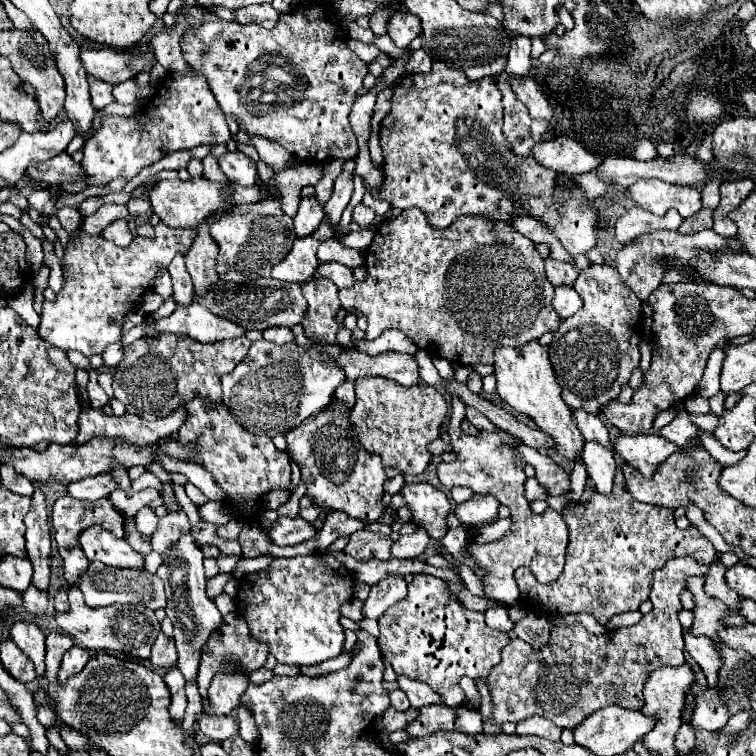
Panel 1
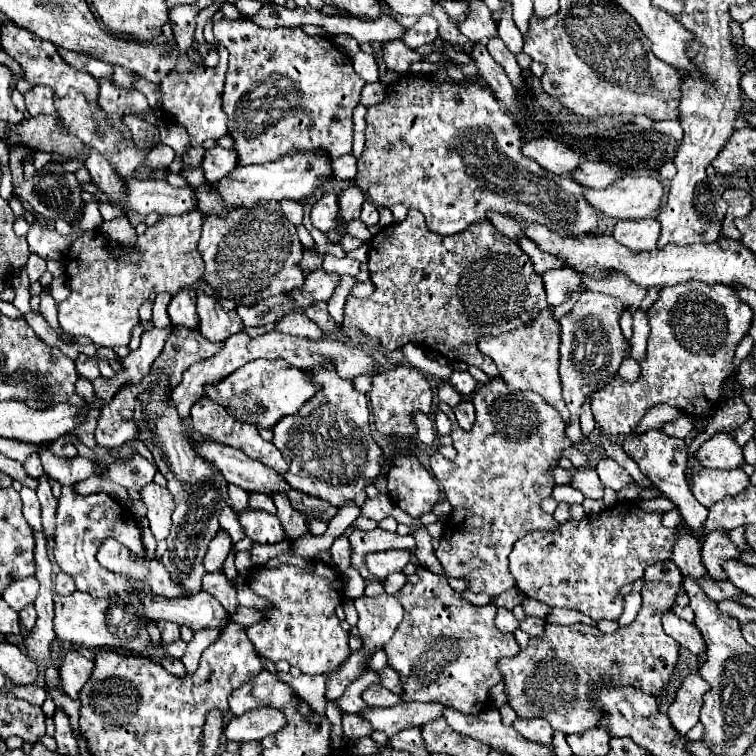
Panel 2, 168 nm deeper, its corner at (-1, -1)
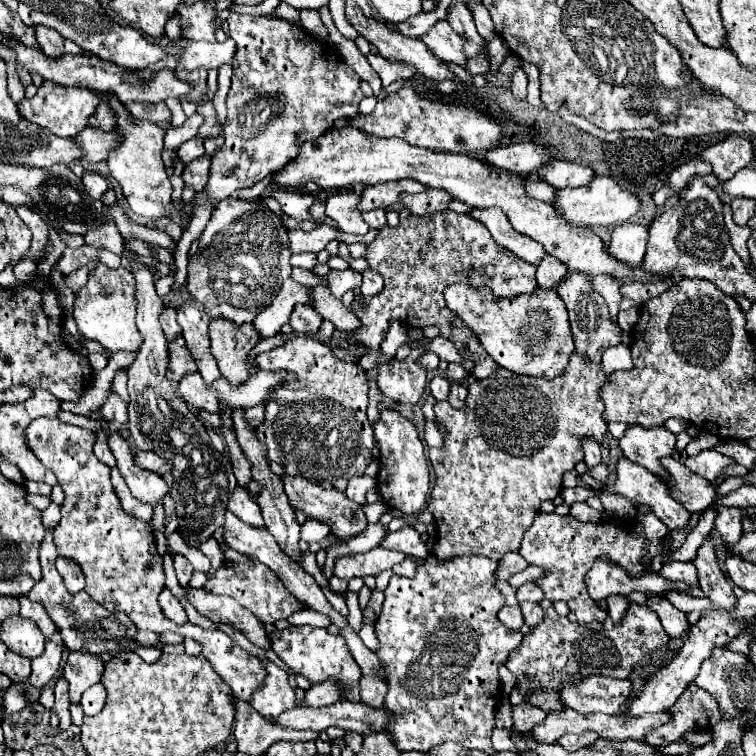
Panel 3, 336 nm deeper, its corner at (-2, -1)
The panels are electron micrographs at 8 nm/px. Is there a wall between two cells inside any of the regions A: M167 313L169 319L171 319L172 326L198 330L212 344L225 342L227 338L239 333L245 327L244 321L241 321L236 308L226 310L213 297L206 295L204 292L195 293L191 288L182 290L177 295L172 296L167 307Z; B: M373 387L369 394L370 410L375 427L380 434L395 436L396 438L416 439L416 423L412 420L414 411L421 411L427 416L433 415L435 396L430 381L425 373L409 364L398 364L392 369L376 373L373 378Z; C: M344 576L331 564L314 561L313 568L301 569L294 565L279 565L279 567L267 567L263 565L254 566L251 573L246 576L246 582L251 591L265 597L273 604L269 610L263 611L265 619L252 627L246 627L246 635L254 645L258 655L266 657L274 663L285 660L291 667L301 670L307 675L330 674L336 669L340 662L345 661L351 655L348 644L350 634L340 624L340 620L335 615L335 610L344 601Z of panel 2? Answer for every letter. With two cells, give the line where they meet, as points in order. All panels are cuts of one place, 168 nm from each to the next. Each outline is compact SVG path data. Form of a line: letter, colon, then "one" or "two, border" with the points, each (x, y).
A: two, border (198, 293), (195, 305), (199, 319), (198, 329)
B: one
C: one

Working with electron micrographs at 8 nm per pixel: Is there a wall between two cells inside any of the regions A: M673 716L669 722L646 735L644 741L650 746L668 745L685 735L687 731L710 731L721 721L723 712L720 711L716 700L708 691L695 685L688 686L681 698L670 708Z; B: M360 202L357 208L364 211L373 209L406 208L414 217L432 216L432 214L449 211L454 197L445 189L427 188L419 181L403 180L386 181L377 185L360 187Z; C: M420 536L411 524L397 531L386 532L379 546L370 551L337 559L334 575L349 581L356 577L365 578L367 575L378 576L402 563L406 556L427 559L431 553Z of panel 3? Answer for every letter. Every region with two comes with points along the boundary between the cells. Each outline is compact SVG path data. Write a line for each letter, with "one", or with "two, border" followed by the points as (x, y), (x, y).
A: one
B: two, border (427, 189), (418, 193), (401, 192), (398, 195), (398, 206)
C: two, border (379, 546), (390, 549), (394, 548), (405, 556)

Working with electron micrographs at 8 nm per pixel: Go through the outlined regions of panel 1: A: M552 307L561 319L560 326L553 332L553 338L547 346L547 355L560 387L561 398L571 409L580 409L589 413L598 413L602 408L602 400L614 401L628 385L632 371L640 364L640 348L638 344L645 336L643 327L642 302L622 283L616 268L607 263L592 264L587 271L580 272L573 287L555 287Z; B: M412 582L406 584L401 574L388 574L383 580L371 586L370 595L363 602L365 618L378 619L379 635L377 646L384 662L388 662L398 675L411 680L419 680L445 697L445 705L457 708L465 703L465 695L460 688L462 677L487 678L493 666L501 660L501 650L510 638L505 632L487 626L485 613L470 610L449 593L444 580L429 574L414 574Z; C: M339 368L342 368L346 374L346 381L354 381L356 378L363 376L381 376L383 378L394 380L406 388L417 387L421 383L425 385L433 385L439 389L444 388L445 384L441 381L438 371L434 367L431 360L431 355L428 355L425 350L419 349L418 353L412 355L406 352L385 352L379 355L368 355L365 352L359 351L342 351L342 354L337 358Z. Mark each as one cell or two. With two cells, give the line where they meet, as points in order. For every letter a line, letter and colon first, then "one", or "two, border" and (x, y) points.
A: two, border (573, 287), (582, 304), (571, 315), (561, 320)
B: two, border (407, 584), (404, 597), (392, 604), (379, 619)
C: two, border (415, 355), (418, 369), (421, 382)

